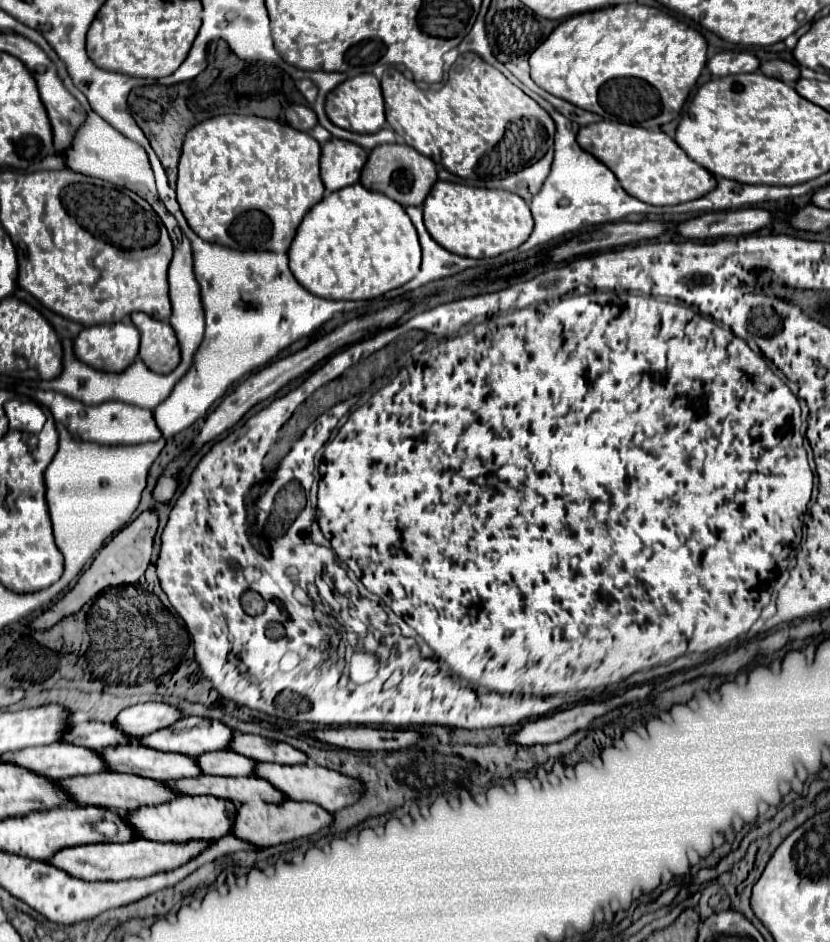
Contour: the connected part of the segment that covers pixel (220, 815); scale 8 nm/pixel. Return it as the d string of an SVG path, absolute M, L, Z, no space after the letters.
M184 796L174 798L170 802L158 804L158 806L140 806L138 810L130 810L124 814L126 824L132 828L136 838L152 840L152 842L192 842L192 840L206 840L214 842L228 834L232 828L232 818L236 814L236 808L232 802L212 796Z

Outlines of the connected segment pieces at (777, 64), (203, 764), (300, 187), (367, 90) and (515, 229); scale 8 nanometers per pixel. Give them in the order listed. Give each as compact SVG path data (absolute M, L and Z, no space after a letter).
M770 60L766 64L760 66L760 72L770 76L770 78L778 78L786 84L794 84L798 78L800 78L800 72L796 66L784 62L784 60Z
M230 750L206 752L194 760L206 776L252 776L256 764L240 754L230 754Z
M240 114L208 118L186 132L176 182L180 210L188 226L206 242L242 252L288 252L304 214L324 196L318 158L320 144L310 134L292 130L292 126L288 124L280 124L270 118Z
M358 74L354 78L342 82L340 86L336 86L336 90L332 90L332 94L328 94L328 98L326 98L326 114L332 124L336 124L344 130L360 132L360 134L378 132L386 122L384 100L382 100L382 90L380 90L378 78L374 74Z
M436 182L424 202L424 224L430 236L448 252L468 258L494 258L528 240L534 220L528 204L504 190Z

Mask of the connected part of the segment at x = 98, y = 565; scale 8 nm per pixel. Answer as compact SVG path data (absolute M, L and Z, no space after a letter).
M142 512L130 526L122 528L96 556L96 560L92 562L92 566L80 576L80 580L70 588L70 592L66 596L62 596L54 606L50 606L46 612L42 612L36 620L28 622L30 630L50 630L52 626L56 626L60 620L76 614L88 600L92 600L98 592L102 592L104 588L110 586L120 586L120 584L134 584L148 568L150 564L150 556L152 556L152 540L158 528L158 518L154 512Z

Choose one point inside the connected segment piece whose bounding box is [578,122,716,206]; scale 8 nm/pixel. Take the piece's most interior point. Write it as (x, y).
(650, 166)

